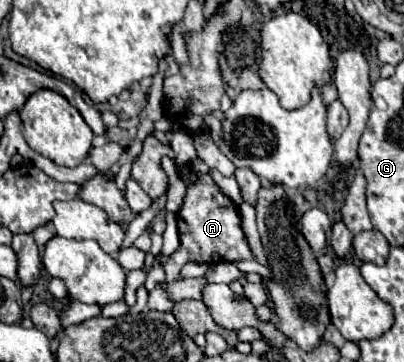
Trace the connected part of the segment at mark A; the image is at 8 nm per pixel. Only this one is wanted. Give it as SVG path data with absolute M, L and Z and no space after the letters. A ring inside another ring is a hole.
M205 175L203 179L189 183L187 181L187 195L183 199L183 207L177 215L177 225L181 233L181 245L179 249L171 255L171 259L163 265L167 273L167 281L177 281L177 275L181 267L187 261L199 261L199 263L223 263L223 261L237 261L237 259L253 259L251 249L245 241L243 229L241 229L241 217L237 213L235 203L227 199L219 187Z

